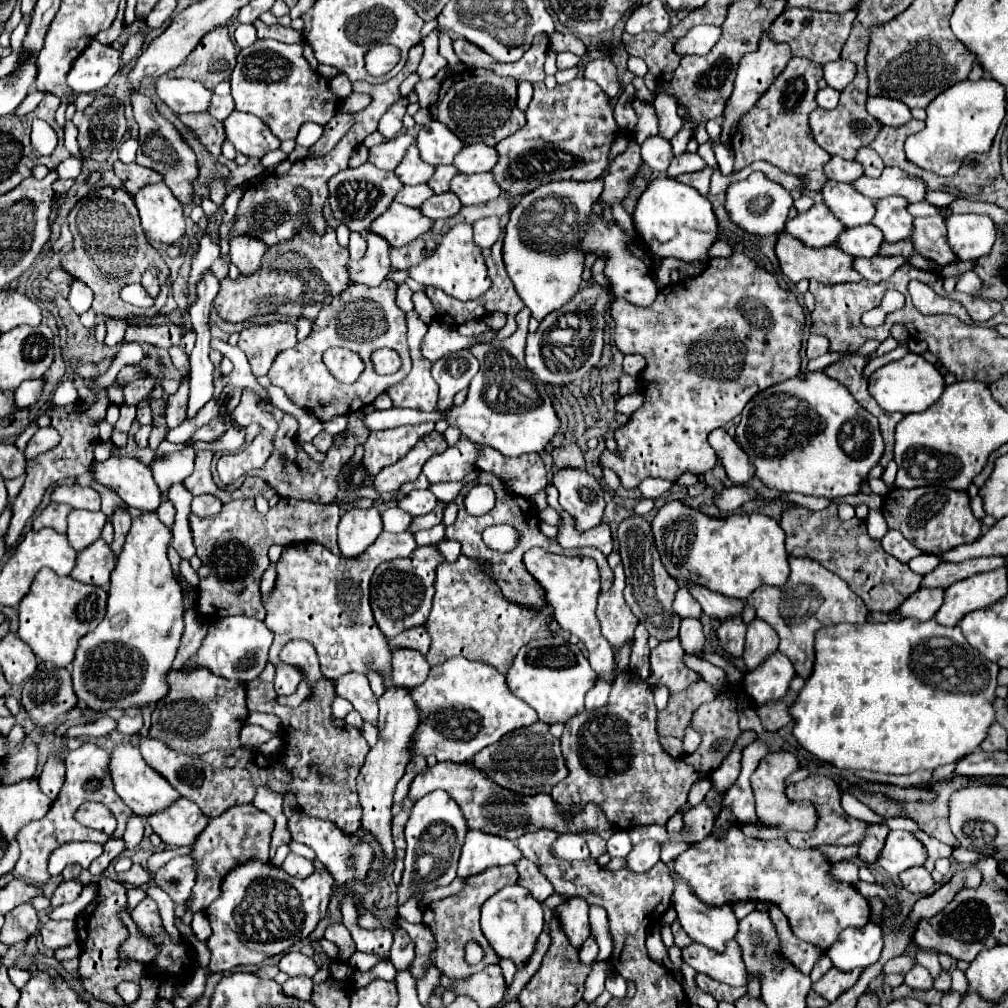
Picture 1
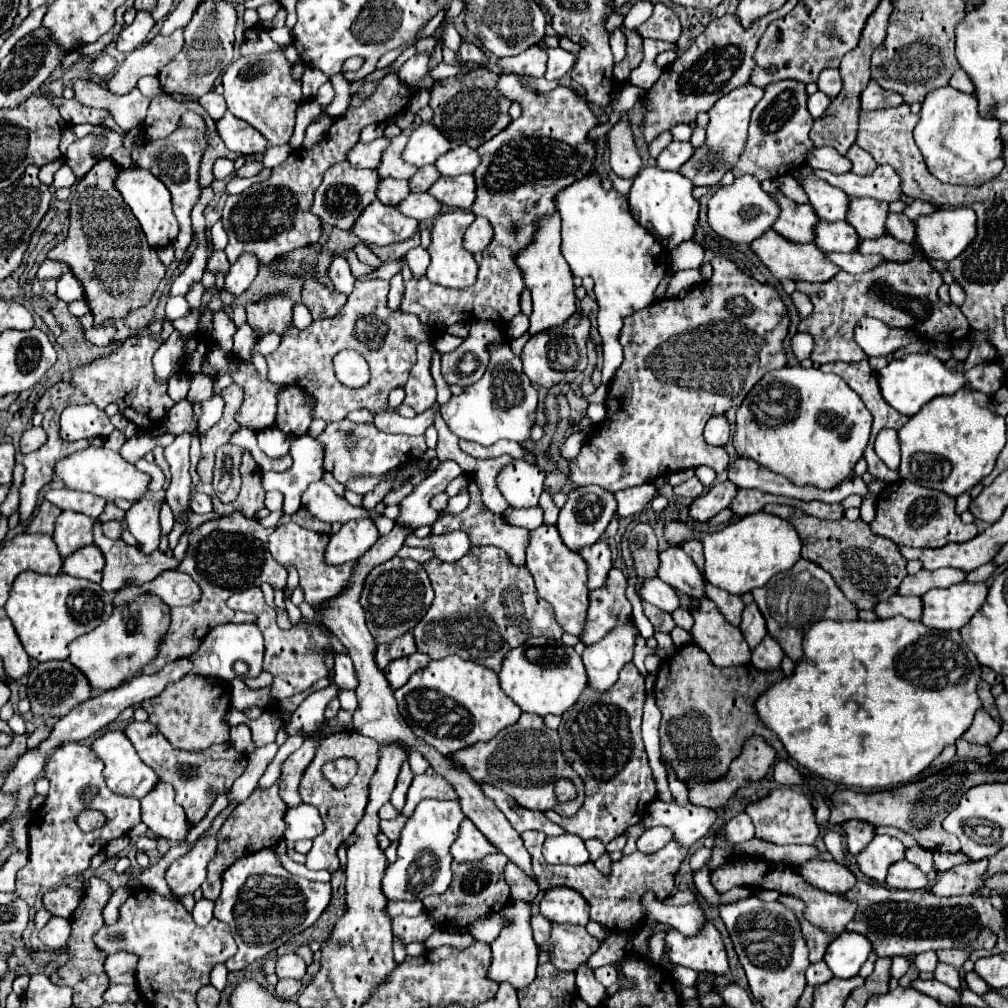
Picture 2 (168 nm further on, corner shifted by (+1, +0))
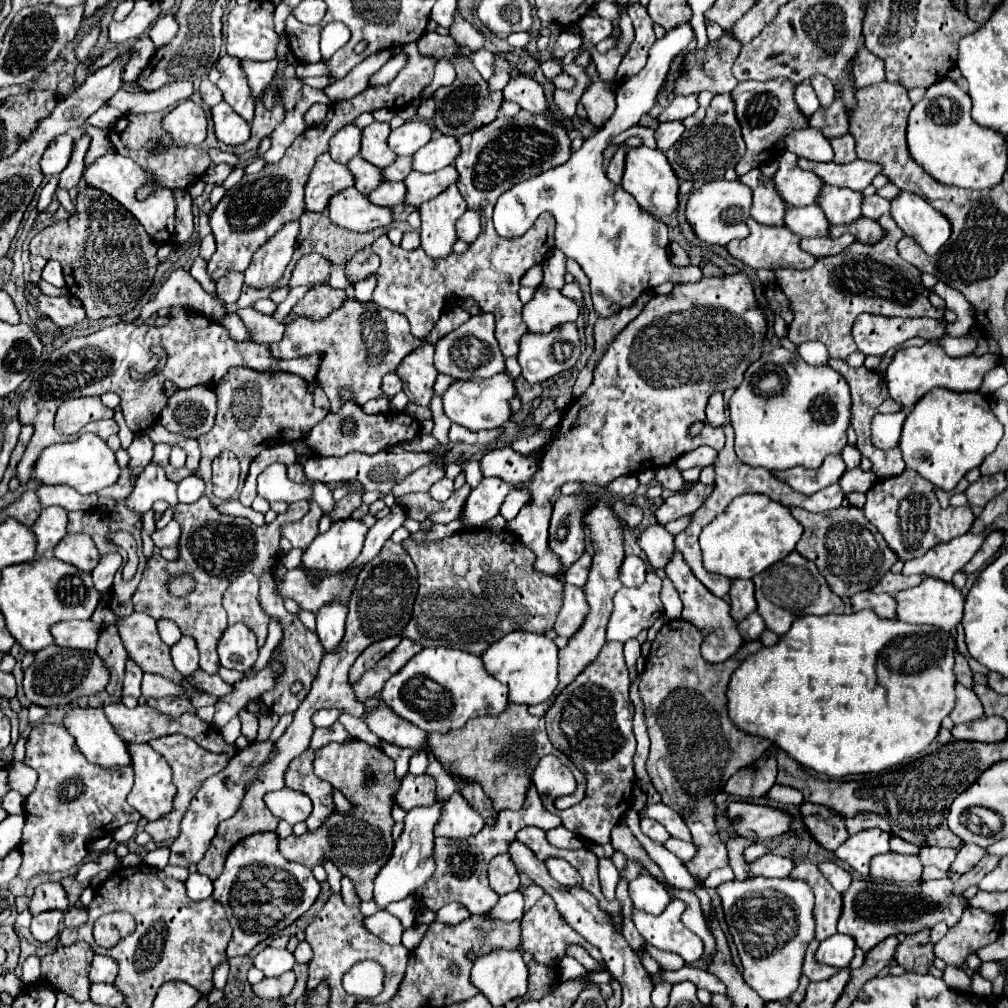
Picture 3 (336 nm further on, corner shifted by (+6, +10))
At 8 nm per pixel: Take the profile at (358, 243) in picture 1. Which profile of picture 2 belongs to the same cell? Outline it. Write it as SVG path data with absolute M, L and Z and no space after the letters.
M357 244L357 246L355 246L355 254L357 254L357 258L359 258L363 264L367 264L367 266L371 266L371 268L379 268L379 266L381 266L381 260L379 260L365 244Z

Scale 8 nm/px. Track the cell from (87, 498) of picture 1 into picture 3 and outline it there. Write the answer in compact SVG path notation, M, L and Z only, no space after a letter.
M42 484L38 490L38 498L42 506L62 506L66 510L92 510L98 504L98 494L80 494L74 488L60 484L60 486L48 486Z

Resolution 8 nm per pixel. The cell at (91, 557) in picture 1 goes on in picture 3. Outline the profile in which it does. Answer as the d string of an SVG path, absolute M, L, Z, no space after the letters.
M68 534L54 548L54 556L82 572L92 572L100 560L100 552L88 534Z

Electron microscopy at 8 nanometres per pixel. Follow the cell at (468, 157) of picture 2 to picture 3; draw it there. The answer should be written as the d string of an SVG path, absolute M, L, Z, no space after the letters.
M438 136L412 156L412 168L418 172L436 172L450 166L460 156L460 152L460 142L454 136Z

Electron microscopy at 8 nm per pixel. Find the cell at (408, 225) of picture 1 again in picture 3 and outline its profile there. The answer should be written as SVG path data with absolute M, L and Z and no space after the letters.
M346 188L340 196L334 196L334 200L330 200L328 216L334 224L352 232L370 232L392 224L392 210L382 206L378 208L356 188Z

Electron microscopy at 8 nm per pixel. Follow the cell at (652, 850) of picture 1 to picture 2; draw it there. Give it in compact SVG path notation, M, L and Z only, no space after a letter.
M649 828L643 832L643 836L637 840L637 848L645 854L653 854L655 850L661 850L669 840L671 840L671 830L669 828Z

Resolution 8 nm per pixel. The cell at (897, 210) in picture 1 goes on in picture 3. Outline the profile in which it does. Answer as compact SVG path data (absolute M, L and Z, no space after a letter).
M824 186L818 196L818 206L826 212L830 224L852 224L862 216L862 192L850 192L850 188Z

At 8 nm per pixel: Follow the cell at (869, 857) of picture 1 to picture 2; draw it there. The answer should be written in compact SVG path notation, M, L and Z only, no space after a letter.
M847 820L841 824L841 830L847 836L847 852L853 856L873 840L873 826L863 820Z

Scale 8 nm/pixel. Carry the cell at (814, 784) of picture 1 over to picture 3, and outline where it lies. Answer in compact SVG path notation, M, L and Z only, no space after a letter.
M734 800L728 804L730 820L740 818L740 824L732 824L736 834L752 838L752 840L766 840L782 836L792 826L792 814L782 808L752 804L744 800Z

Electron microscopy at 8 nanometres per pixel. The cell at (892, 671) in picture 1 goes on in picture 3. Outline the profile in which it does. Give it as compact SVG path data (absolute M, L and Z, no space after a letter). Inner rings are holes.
M860 610L850 614L824 614L824 616L802 616L794 620L790 632L780 638L780 642L772 648L764 648L756 652L754 656L746 658L736 672L730 678L728 684L728 710L730 718L738 728L744 732L762 736L778 744L790 758L794 758L798 764L812 768L820 774L832 776L832 778L844 778L850 774L880 774L888 768L894 768L904 762L912 762L922 754L938 736L942 720L954 710L956 704L956 674L954 674L954 654L956 654L956 638L934 626L920 626L920 624L906 624L902 620L886 620L880 618L874 610ZM944 648L944 654L936 656L936 650Z

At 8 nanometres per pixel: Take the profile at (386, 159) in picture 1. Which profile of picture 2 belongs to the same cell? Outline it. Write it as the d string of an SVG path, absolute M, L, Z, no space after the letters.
M377 138L369 144L357 142L349 152L347 152L347 162L355 168L377 168L381 162L381 152L387 148L389 138Z

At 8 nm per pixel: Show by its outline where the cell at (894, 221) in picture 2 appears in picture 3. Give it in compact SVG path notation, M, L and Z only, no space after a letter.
M878 194L864 198L864 202L862 202L862 216L870 218L870 220L878 220L884 214L890 214L890 200L880 198Z

